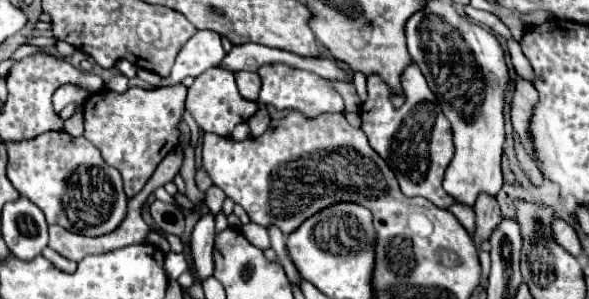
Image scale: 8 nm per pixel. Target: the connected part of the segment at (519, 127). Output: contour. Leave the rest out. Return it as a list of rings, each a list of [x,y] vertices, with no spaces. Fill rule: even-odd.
[[[519,74],[515,76],[515,92],[513,92],[513,100],[511,100],[511,122],[513,122],[513,128],[515,132],[519,134],[523,146],[529,150],[531,146],[531,140],[529,140],[529,134],[527,134],[527,124],[529,124],[529,116],[531,116],[531,110],[537,102],[537,90],[535,86],[527,80],[527,78],[521,78]]]

